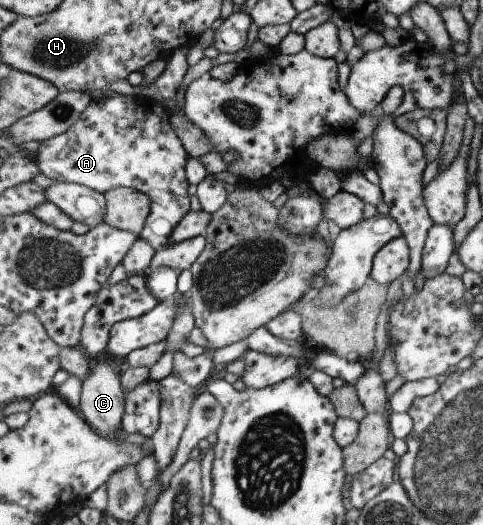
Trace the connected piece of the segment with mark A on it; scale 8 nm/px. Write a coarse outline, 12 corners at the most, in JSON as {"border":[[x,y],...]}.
{"border":[[109,92],[36,165],[151,197],[160,251],[191,212],[190,155],[159,100]]}

